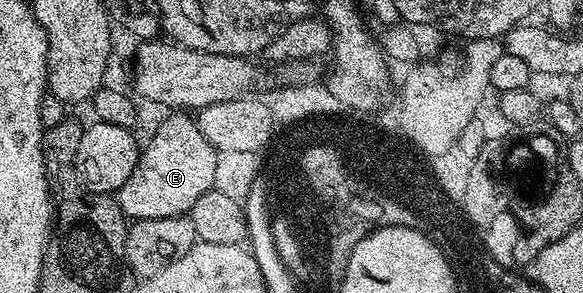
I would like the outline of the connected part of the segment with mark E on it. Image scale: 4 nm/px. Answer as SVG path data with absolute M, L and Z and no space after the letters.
M183 110L167 114L147 144L145 140L133 174L129 174L125 186L118 190L117 199L123 215L136 221L190 213L193 202L214 189L219 155L209 138L201 134L194 115Z

